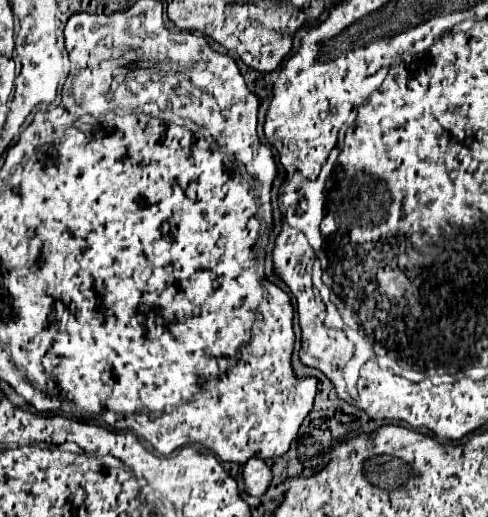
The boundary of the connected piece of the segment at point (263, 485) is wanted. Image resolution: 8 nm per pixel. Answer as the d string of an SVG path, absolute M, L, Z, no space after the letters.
M249 459L243 465L243 479L245 479L245 489L249 495L253 497L261 497L267 493L273 473L271 469L265 465L263 459Z

